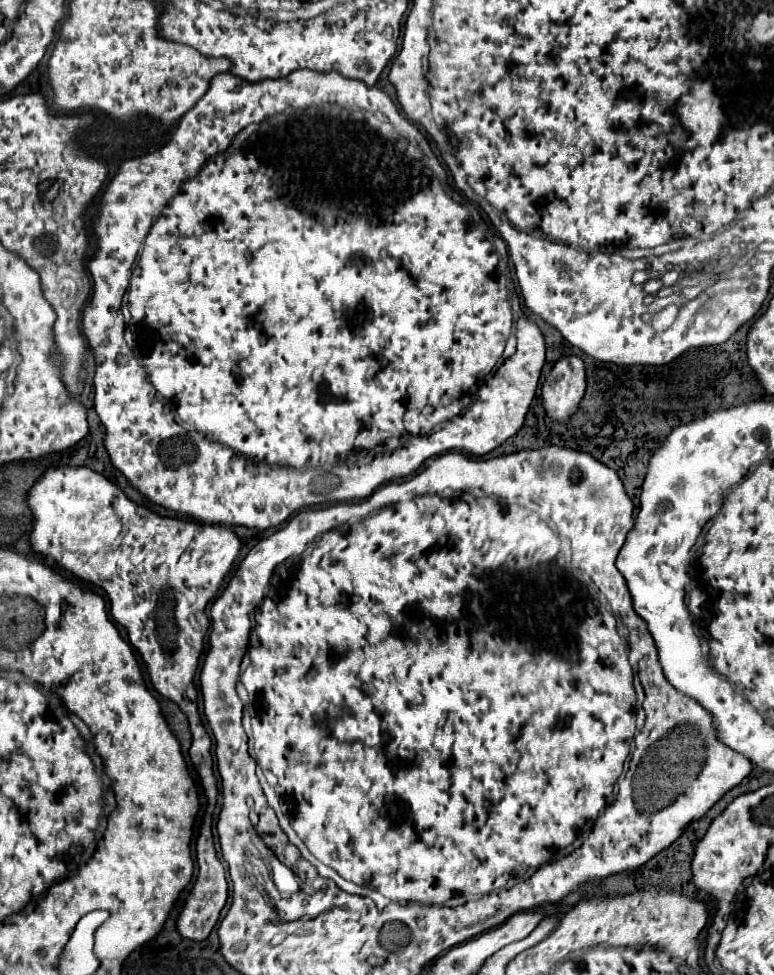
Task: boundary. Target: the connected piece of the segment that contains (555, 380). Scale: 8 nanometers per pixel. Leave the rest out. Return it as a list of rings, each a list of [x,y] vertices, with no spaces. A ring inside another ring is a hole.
[[[576,355],[560,357],[542,385],[542,401],[550,419],[568,421],[586,391],[584,361]]]

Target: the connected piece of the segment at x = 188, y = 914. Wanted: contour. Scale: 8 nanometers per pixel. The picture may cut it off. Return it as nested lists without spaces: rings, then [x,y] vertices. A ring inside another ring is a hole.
[[[58,467],[48,469],[44,477],[30,489],[28,505],[34,513],[34,529],[30,543],[36,553],[42,553],[50,565],[55,565],[64,572],[76,576],[77,580],[100,585],[110,597],[110,613],[115,623],[128,631],[128,639],[133,649],[142,657],[146,671],[154,689],[174,701],[182,713],[190,721],[192,731],[192,747],[190,759],[198,771],[202,787],[206,791],[207,805],[200,837],[196,841],[196,857],[198,857],[198,879],[186,897],[186,905],[178,917],[178,931],[182,937],[190,941],[204,941],[214,929],[222,907],[228,899],[228,883],[224,875],[224,867],[214,851],[212,825],[213,811],[217,804],[218,787],[212,771],[210,757],[210,737],[198,715],[198,693],[194,687],[194,671],[198,667],[198,659],[204,647],[204,635],[208,631],[208,619],[204,613],[206,603],[218,593],[226,575],[232,571],[234,561],[240,553],[240,539],[224,525],[212,523],[196,523],[188,519],[176,517],[160,517],[146,507],[132,503],[114,483],[110,483],[100,473],[88,467]]]

